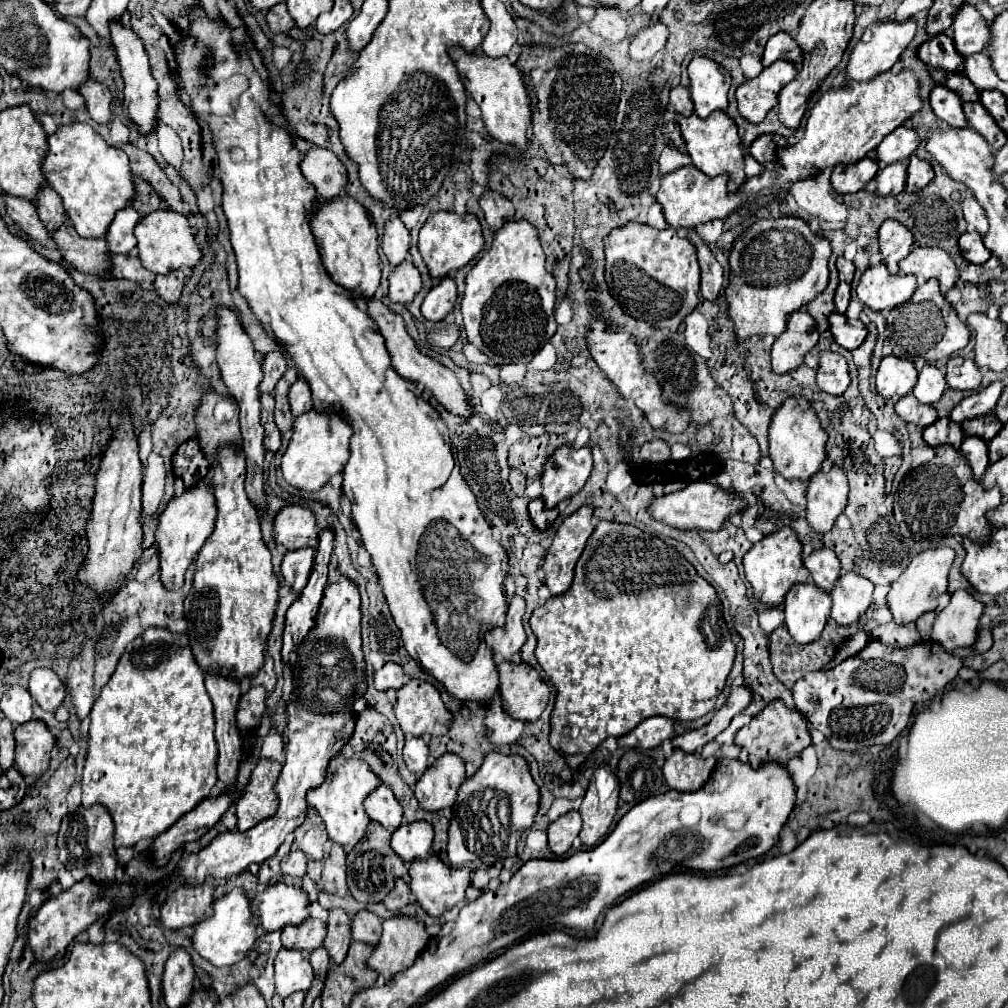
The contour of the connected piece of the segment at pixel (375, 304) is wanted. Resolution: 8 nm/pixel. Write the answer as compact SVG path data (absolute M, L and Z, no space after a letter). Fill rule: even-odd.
M369 299L369 301L367 301L367 309L369 309L369 315L373 317L373 321L377 323L381 335L385 337L385 345L387 345L387 351L389 351L389 355L391 355L391 365L393 365L393 369L395 369L403 379L413 381L413 383L421 383L427 391L431 391L431 395L437 399L437 403L443 405L449 413L459 415L463 421L469 421L469 419L475 415L475 409L473 409L473 405L469 405L467 395L465 395L461 383L457 381L455 373L453 373L449 367L437 363L435 359L431 359L431 357L419 353L419 349L415 347L415 341L409 337L405 325L403 325L401 315L393 313L391 309L387 309L379 299Z

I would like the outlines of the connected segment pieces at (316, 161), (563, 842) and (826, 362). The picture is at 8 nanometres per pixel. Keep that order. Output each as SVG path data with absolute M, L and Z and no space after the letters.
M311 145L311 149L305 153L301 171L315 185L323 201L339 197L347 185L347 169L343 163L331 151L315 145Z
M569 811L567 815L559 817L557 821L553 821L547 829L547 835L549 835L549 849L555 853L555 855L563 855L573 839L579 835L581 831L581 815L579 811Z
M833 351L821 353L817 385L821 391L835 395L835 397L839 397L847 391L847 387L851 385L851 377L849 377L849 367L847 367L847 361L843 355L833 353Z

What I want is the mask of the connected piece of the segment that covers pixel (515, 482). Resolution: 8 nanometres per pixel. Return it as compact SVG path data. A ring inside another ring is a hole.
M511 469L509 483L511 483L515 495L523 495L523 491L525 491L525 473L521 473L519 469Z

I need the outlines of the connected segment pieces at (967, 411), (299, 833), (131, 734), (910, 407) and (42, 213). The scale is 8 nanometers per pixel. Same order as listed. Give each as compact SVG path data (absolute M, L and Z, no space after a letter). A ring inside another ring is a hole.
M995 381L989 387L965 397L953 411L951 411L951 419L955 423L963 423L963 419L973 419L975 415L985 415L987 411L995 409L997 399L1003 391L1003 381Z
M309 807L307 819L303 821L303 825L295 829L295 841L299 849L307 853L311 859L323 859L323 845L327 841L327 831L315 807Z
M151 627L143 631L137 639L133 639L127 647L125 653L119 659L117 671L111 675L109 683L101 689L99 699L95 701L91 709L91 725L89 725L89 753L85 759L85 771L83 771L83 807L93 807L95 803L103 805L113 823L115 823L115 847L133 847L141 839L153 839L167 831L179 817L195 809L203 799L209 797L213 785L217 783L217 771L215 771L215 755L217 755L217 743L213 737L215 729L215 717L213 717L213 703L209 699L209 693L203 685L205 673L199 669L195 663L191 649L187 647L187 637L185 635L173 635L167 629Z
M911 393L901 397L897 403L895 403L895 411L901 419L905 419L907 423L915 423L917 427L925 429L929 427L931 423L935 423L939 419L939 413L933 405L925 405L925 403L919 403Z
M43 187L37 199L37 213L47 227L47 231L57 231L67 221L67 211L63 207L63 201L51 187Z

